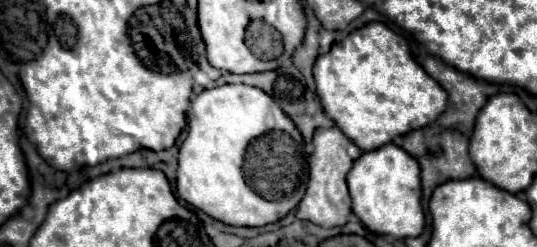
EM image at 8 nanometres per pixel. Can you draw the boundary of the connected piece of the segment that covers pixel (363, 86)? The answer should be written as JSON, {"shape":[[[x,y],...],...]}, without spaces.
{"shape":[[[381,22],[365,24],[347,34],[341,42],[335,42],[327,54],[317,58],[313,74],[317,82],[317,96],[325,112],[331,116],[335,126],[339,126],[339,130],[345,132],[345,136],[351,138],[363,152],[377,150],[389,144],[395,136],[427,126],[429,122],[437,120],[447,106],[445,90],[411,58],[407,40]]]}

